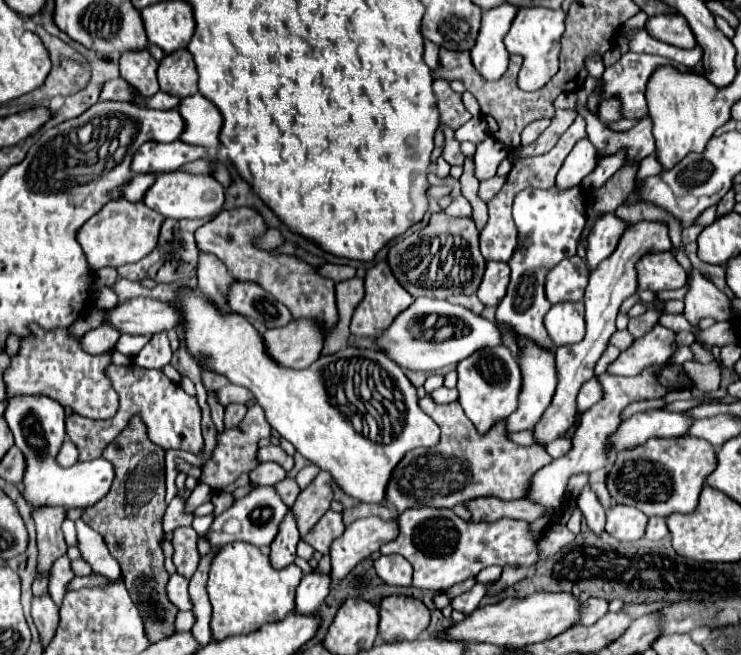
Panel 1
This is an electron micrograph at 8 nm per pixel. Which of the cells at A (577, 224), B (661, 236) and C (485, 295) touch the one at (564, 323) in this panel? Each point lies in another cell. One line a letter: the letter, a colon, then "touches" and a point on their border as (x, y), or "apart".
A: touches (545, 327)
B: touches (584, 327)
C: apart

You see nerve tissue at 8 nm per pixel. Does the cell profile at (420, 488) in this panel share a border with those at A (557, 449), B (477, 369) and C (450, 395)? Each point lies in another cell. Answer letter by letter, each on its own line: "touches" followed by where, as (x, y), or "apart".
A: touches (548, 453)
B: touches (473, 422)
C: touches (440, 403)

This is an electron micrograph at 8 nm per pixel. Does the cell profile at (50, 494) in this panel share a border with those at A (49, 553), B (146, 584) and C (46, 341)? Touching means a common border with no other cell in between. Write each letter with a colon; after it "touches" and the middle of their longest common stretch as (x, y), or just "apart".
A: touches (51, 506)
B: touches (111, 483)
C: touches (41, 394)

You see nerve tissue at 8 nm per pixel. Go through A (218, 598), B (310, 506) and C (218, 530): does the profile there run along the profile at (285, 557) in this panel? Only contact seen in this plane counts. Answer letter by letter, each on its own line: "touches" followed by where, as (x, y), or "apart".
A: touches (277, 567)
B: touches (296, 522)
C: touches (278, 527)

